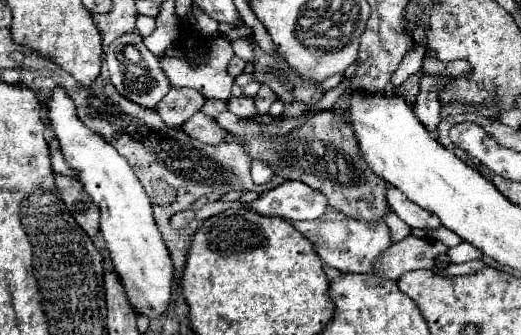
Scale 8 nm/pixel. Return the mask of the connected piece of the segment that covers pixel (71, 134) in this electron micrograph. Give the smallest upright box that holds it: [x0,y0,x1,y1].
[46,86,174,318]

